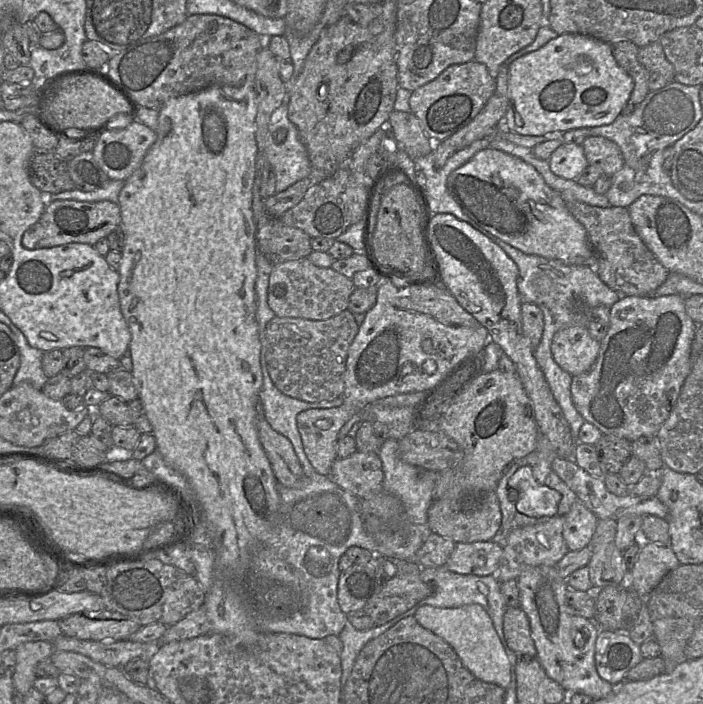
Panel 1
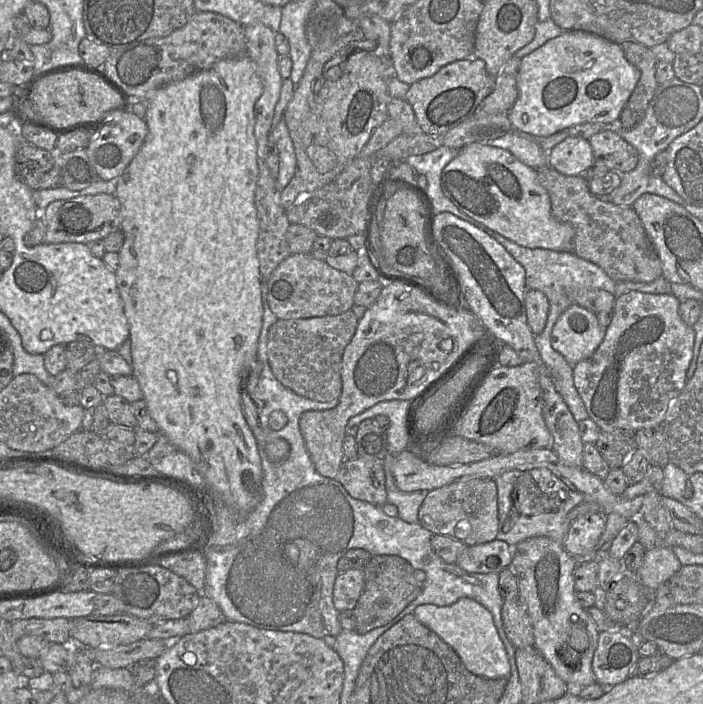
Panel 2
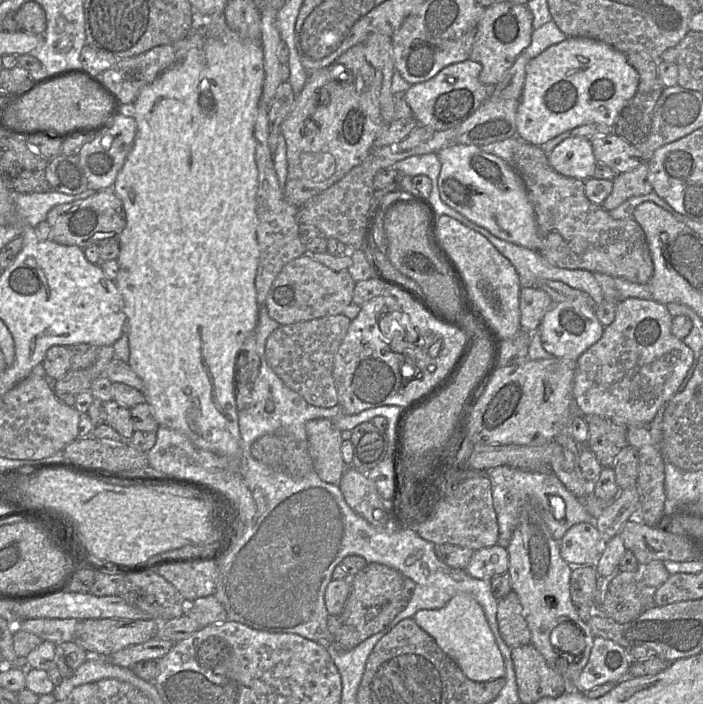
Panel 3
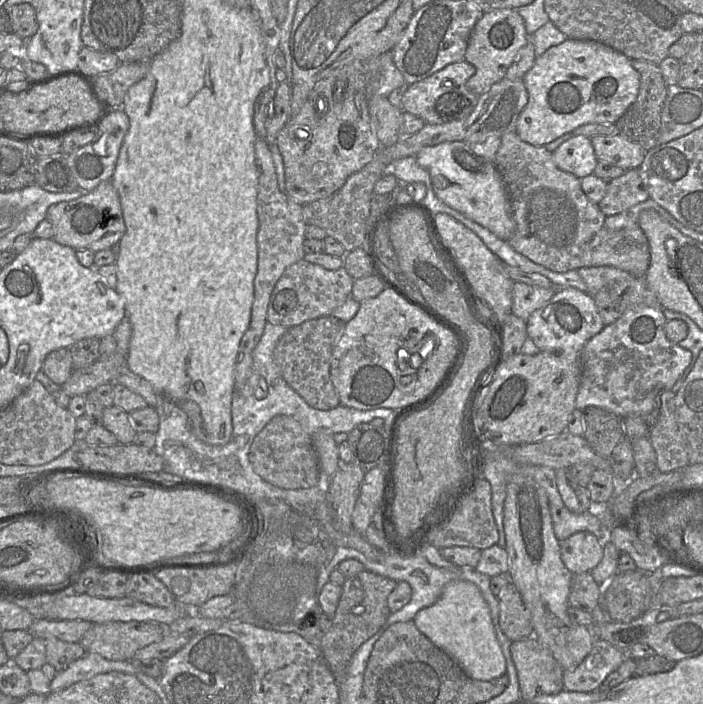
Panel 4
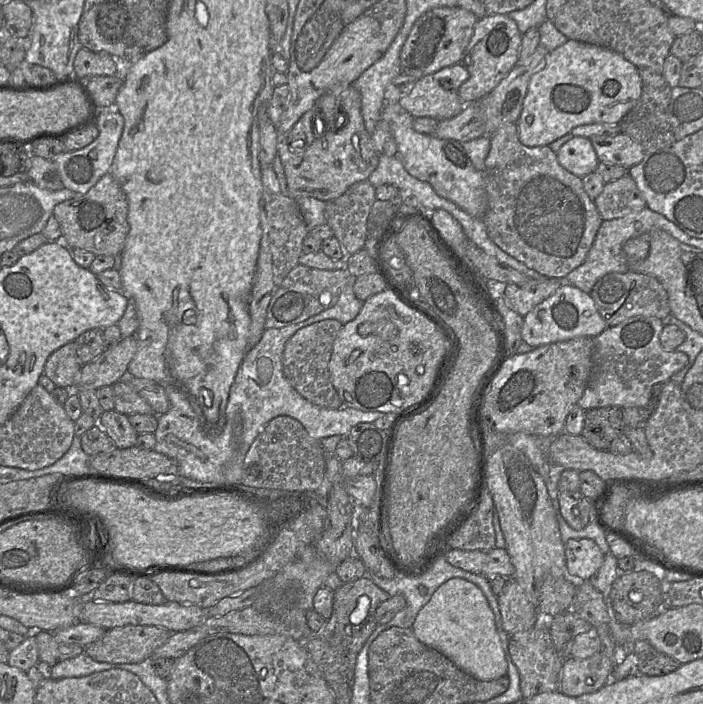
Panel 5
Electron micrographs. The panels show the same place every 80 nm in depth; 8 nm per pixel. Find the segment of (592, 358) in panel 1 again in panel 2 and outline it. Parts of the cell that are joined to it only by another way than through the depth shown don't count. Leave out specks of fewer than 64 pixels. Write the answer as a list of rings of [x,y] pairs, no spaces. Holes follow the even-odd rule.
[[[572,305],[557,319],[552,333],[551,346],[572,366],[589,358],[605,336],[596,314]]]

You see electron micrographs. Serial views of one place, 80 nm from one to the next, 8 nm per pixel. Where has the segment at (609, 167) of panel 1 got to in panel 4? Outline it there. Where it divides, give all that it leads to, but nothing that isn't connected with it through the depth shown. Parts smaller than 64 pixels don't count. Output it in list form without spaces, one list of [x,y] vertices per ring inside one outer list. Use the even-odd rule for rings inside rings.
[[[618,133],[607,136],[594,136],[591,138],[591,142],[598,161],[608,162],[623,168],[625,171],[638,169],[646,153],[646,150],[639,144]]]

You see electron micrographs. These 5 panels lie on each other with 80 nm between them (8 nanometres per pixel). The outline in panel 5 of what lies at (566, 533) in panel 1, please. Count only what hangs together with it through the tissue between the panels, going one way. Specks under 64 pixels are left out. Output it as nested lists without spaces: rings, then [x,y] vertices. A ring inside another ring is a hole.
[[[589,538],[569,539],[564,544],[567,575],[575,581],[589,580],[604,562],[605,554]]]

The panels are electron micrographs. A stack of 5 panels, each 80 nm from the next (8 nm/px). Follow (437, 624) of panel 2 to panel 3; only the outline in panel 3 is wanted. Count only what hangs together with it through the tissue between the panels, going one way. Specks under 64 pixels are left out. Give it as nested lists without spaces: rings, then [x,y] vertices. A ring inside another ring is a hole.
[[[469,594],[454,596],[443,608],[422,609],[414,620],[472,681],[487,682],[505,676],[504,659],[480,604]]]

